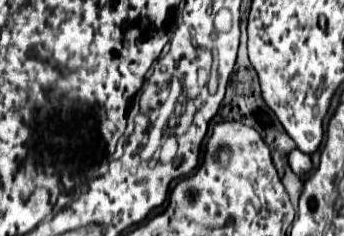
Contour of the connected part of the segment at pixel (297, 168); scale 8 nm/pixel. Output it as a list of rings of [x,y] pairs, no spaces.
[[[292,149],[292,151],[288,153],[288,161],[290,161],[290,167],[292,167],[292,171],[294,171],[296,175],[304,175],[304,173],[308,173],[308,171],[312,169],[310,157],[308,157],[306,153],[302,153],[300,149]]]

